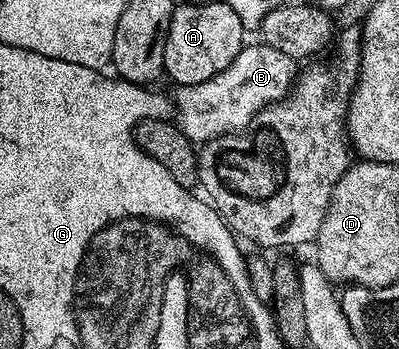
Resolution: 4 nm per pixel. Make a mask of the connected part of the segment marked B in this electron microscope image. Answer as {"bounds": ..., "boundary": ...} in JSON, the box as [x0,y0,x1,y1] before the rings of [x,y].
{"bounds":[175,41,299,145],"boundary":[[[260,41],[252,43],[242,47],[235,61],[231,61],[227,69],[215,73],[215,77],[199,81],[195,85],[176,88],[175,119],[182,133],[194,145],[204,145],[221,135],[245,130],[264,107],[272,107],[273,104],[282,102],[294,86],[295,76],[299,71],[294,59]]]}

